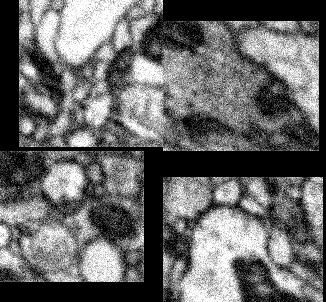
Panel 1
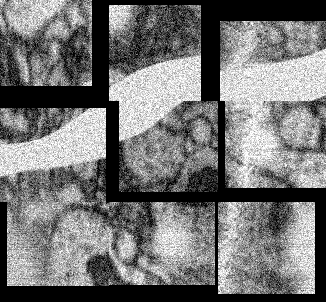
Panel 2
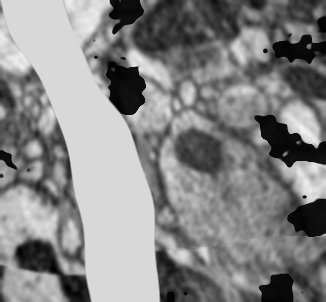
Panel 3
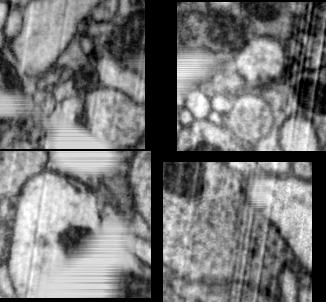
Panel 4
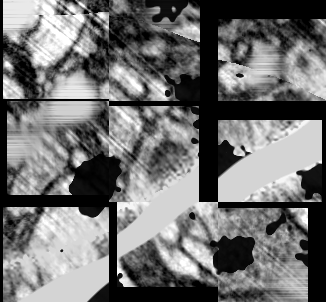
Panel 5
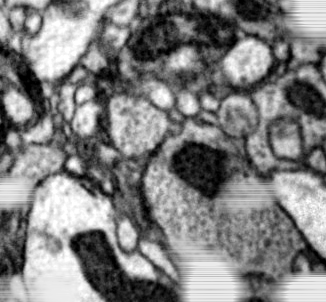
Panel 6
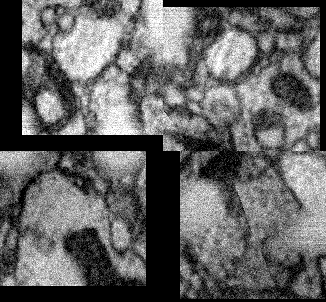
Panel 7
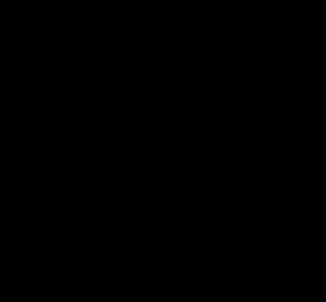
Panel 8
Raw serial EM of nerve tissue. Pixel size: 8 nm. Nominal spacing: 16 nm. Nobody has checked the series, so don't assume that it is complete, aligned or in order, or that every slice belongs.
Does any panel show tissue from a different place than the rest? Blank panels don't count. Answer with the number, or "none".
none

